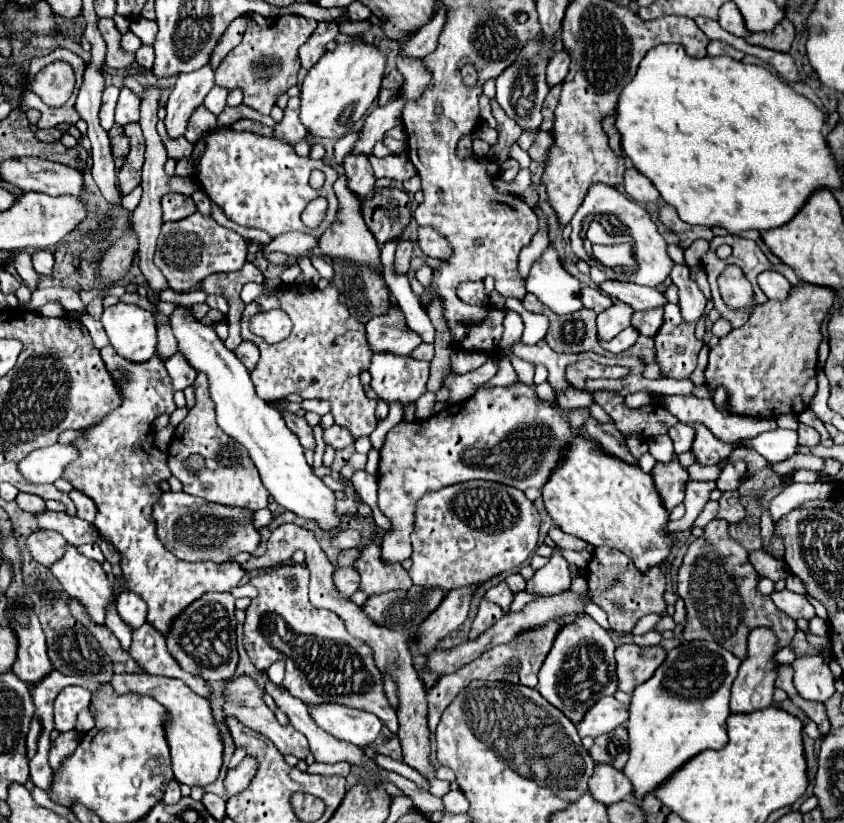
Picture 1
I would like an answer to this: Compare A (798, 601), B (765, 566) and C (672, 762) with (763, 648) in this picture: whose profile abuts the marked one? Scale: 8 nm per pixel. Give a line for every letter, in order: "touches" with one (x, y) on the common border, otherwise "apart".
A: apart
B: apart
C: touches (730, 687)

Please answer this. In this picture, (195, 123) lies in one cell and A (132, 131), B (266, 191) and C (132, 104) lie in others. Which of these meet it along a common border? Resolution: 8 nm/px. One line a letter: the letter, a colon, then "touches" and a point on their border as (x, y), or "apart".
A: apart
B: touches (205, 131)
C: apart

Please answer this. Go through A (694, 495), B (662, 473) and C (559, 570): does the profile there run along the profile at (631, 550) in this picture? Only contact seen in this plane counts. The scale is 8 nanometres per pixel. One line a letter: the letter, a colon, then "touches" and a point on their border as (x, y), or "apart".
A: touches (664, 528)
B: touches (658, 494)
C: apart

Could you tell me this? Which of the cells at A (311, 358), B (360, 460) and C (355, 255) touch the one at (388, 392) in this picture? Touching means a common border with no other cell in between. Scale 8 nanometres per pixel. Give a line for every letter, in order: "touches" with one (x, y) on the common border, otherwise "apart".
A: touches (370, 361)
B: apart
C: apart

